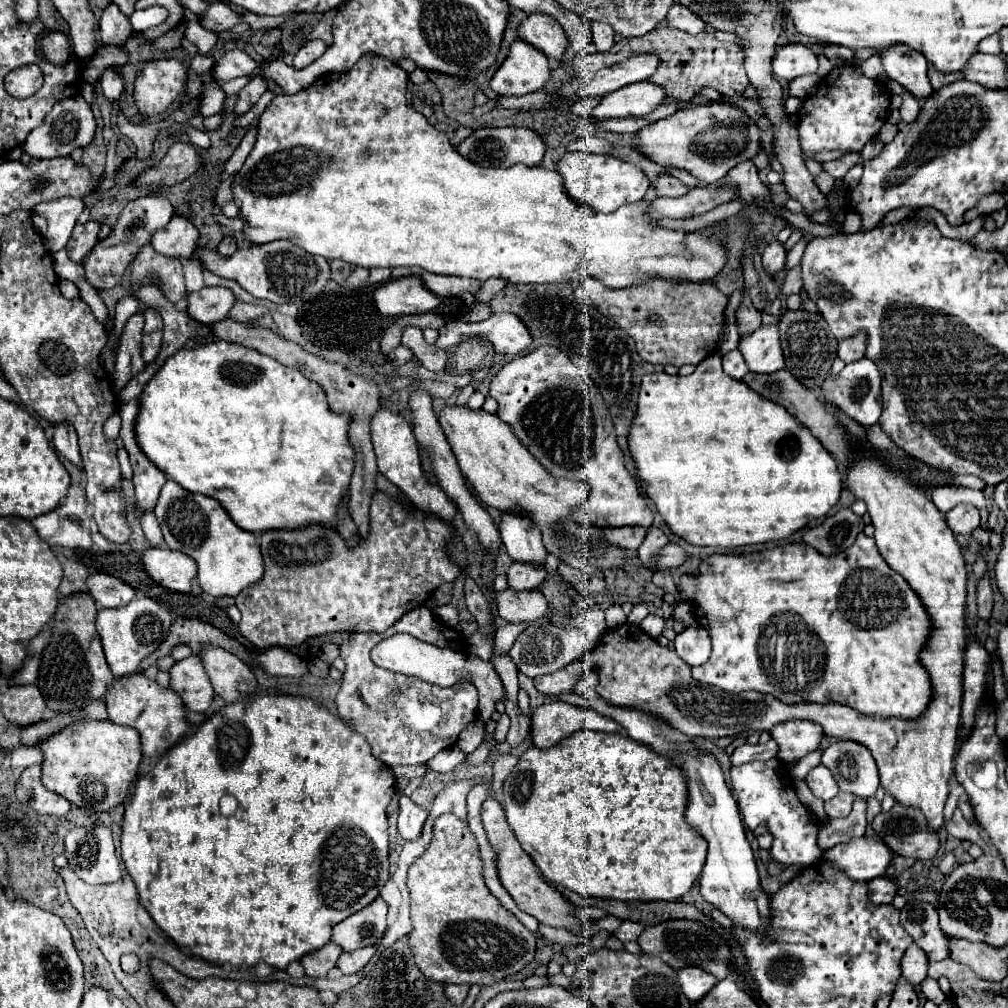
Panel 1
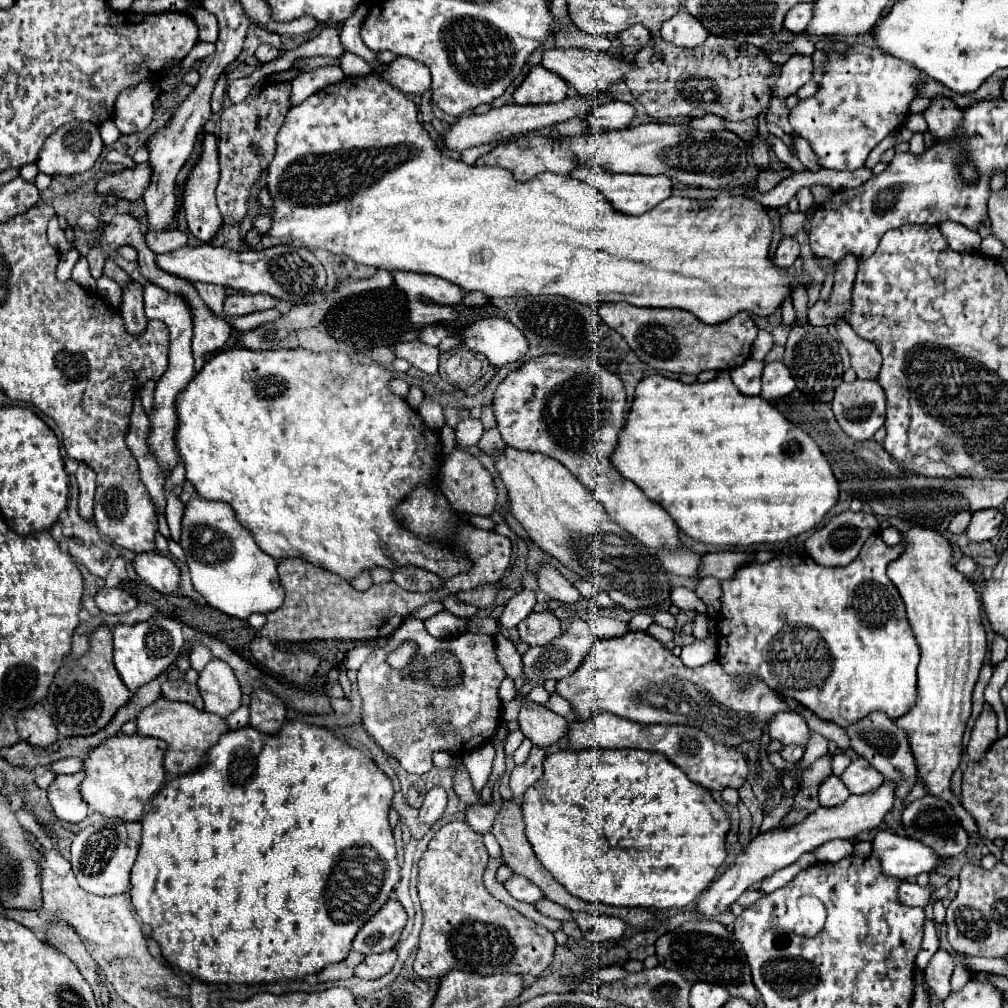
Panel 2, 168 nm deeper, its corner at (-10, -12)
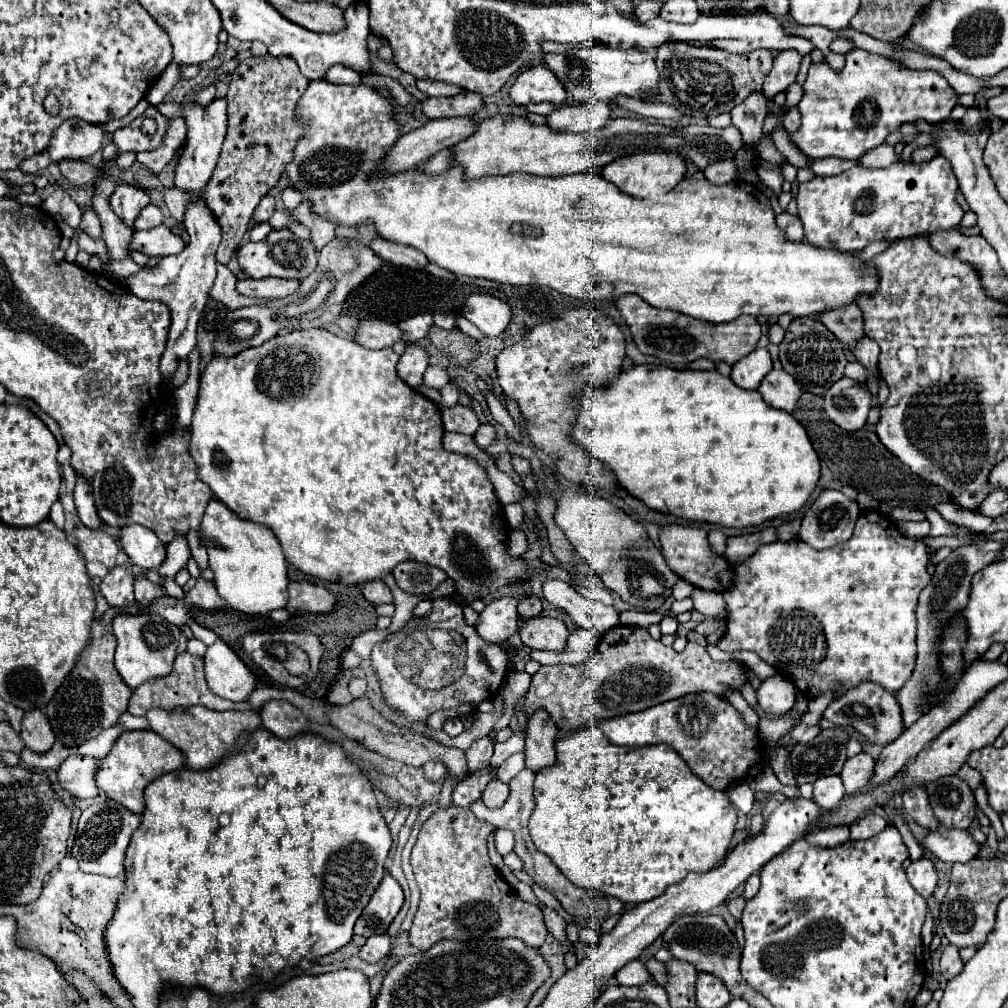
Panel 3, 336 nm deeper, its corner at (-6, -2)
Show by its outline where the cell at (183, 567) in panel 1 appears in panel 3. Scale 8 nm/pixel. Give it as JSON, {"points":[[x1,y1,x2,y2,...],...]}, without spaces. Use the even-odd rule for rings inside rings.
{"points":[[141,525,121,529,121,547,141,569,159,569,167,557,165,545,157,539,157,535]]}

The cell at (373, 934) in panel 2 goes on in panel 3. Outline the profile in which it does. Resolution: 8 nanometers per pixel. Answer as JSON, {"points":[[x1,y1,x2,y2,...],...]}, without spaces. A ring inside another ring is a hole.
{"points":[[385,875,375,889,367,909,363,909,359,921,355,923,355,935,371,937,375,933,387,933,387,927,403,907,403,889,399,883]]}

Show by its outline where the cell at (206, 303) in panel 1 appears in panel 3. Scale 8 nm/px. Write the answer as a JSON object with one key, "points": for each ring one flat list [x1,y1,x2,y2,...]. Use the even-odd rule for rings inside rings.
{"points":[[265,277,265,279,243,279,237,281,237,291,247,297,261,297,261,299,277,299,277,297,287,297,299,287,299,281,295,279,275,279,275,277]]}

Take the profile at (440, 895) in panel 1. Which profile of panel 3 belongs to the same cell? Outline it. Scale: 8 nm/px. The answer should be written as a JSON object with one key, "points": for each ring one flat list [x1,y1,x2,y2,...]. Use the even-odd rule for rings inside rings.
{"points":[[455,805,435,811,423,823,411,853,421,903,409,929,409,939,419,951,427,951,443,939,471,941,479,937,515,937,533,949,543,945,547,929,541,909,521,901,489,863,487,837,491,831,493,825,479,821,471,809,461,809]]}

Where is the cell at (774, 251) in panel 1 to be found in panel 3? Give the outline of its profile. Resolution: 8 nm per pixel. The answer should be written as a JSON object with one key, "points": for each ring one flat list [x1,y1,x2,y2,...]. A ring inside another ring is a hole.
{"points":[[785,211,785,213,777,215,777,225,779,225,779,229,785,231,789,241,795,241,795,243,803,241,803,225,801,225,799,217,793,217]]}

